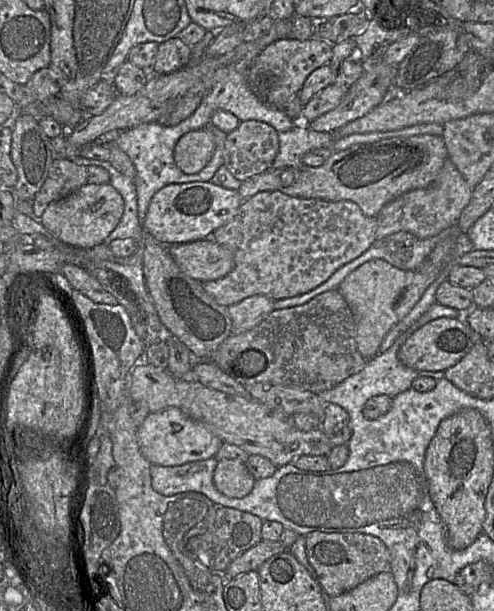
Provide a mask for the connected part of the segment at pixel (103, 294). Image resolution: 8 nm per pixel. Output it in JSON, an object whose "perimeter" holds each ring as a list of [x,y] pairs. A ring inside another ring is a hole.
{"perimeter":[[[66,263],[61,267],[60,272],[67,278],[74,289],[86,295],[93,302],[106,305],[118,304],[116,298],[84,268]]]}

